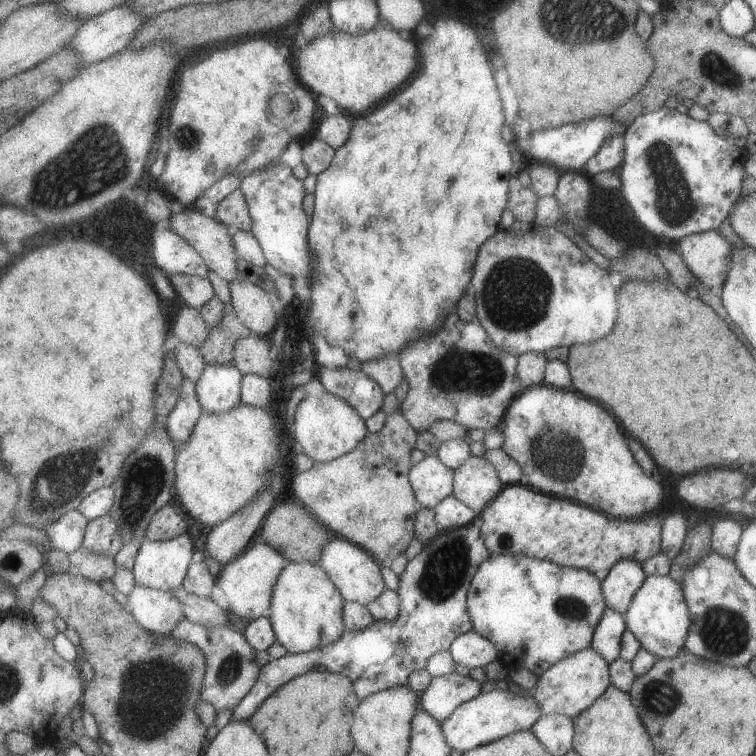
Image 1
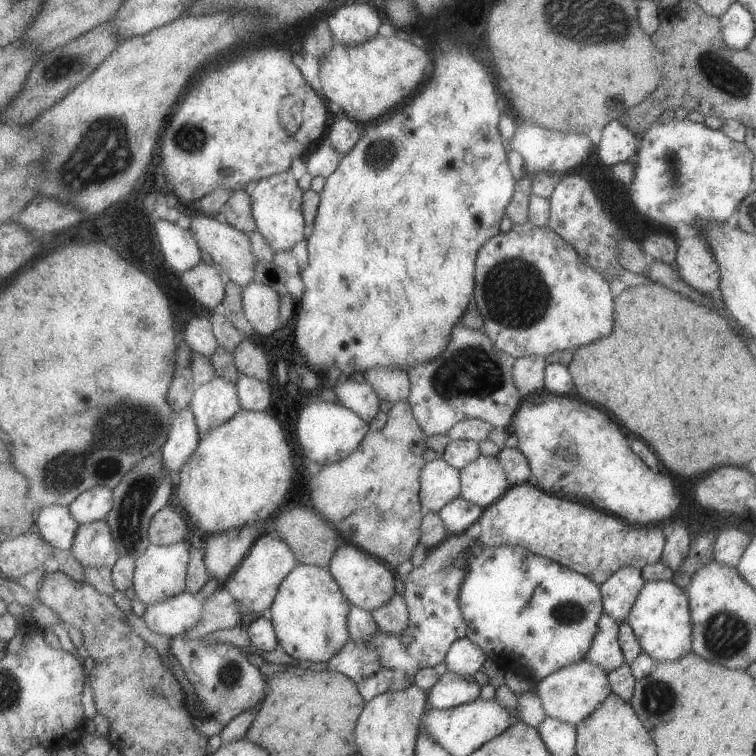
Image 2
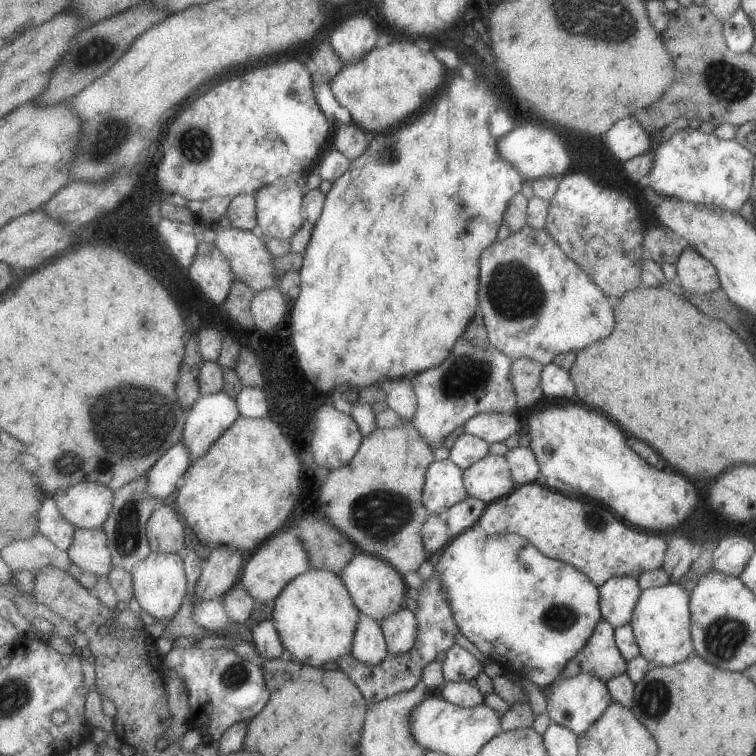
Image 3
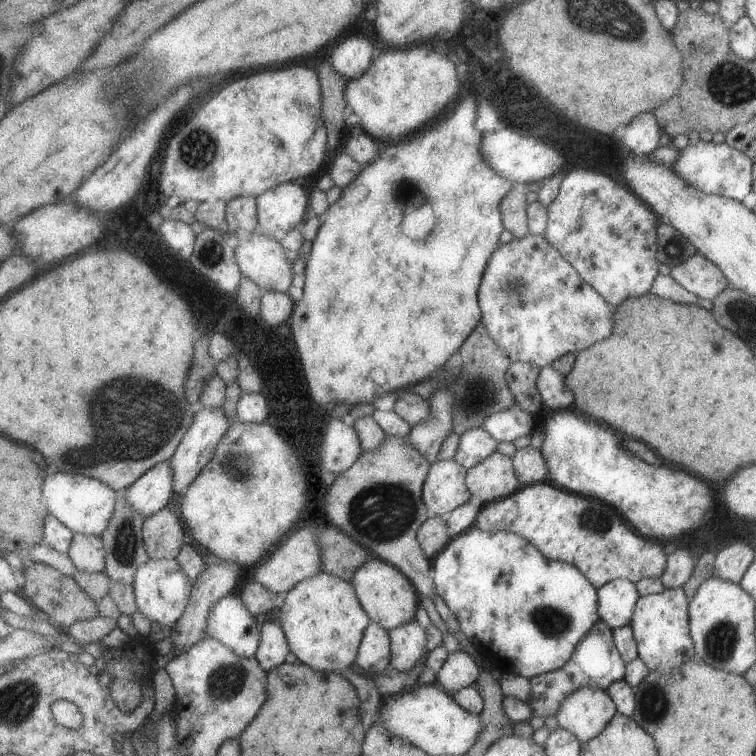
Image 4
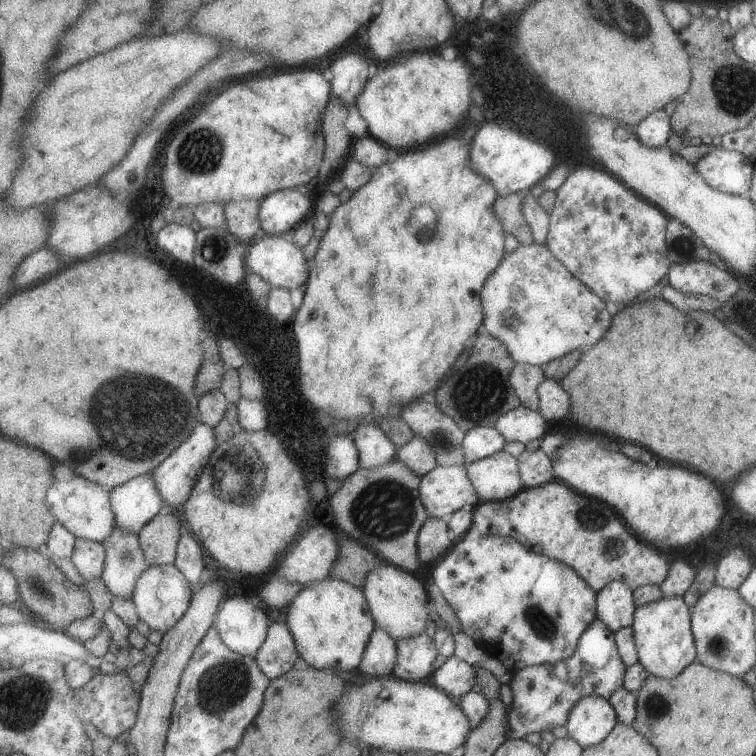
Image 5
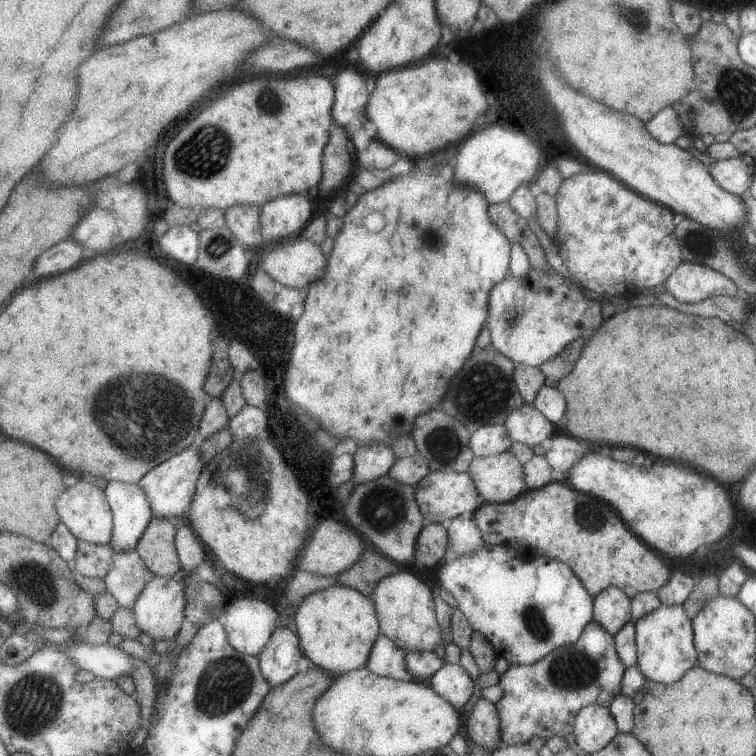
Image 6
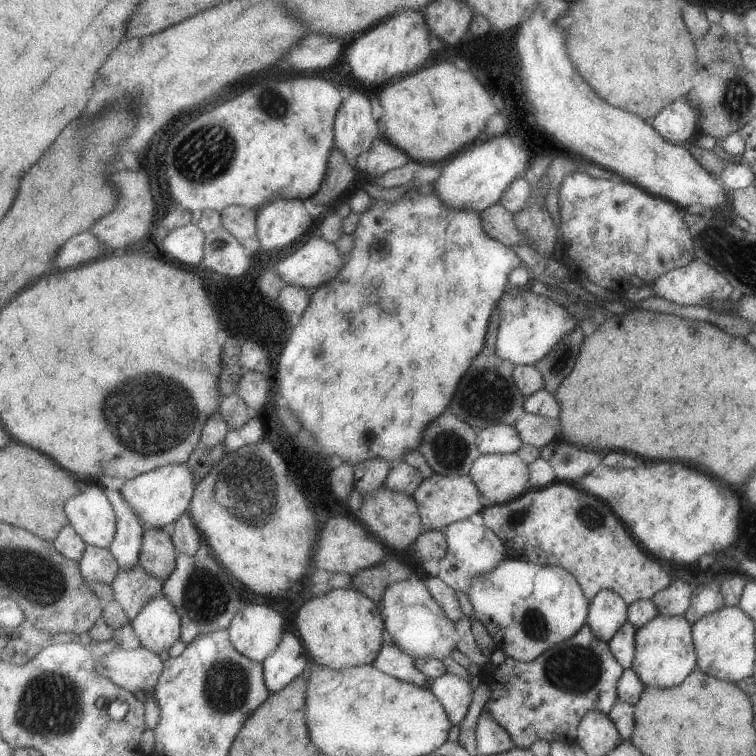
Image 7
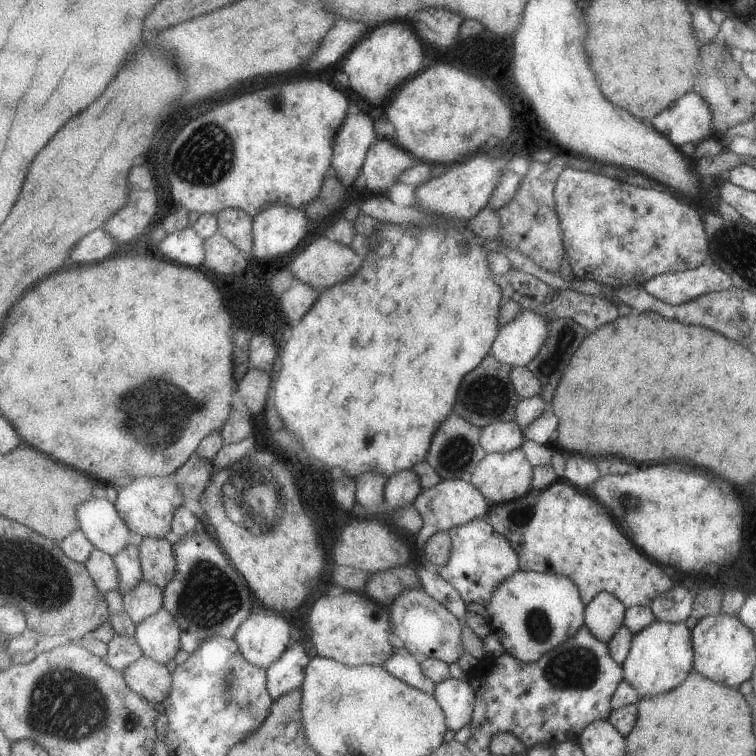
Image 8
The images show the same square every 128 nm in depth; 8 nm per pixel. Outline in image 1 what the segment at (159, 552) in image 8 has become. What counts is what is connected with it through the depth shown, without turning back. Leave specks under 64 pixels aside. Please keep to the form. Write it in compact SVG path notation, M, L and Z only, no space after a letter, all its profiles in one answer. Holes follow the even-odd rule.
M167 504L153 516L148 530L148 539L152 541L168 541L187 532L185 518Z

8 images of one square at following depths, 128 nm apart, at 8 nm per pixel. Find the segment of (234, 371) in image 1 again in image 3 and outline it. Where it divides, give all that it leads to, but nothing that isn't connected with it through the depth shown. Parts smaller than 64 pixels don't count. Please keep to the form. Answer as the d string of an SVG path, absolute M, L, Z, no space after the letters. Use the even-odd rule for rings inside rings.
M227 392L202 394L189 412L184 431L183 444L189 448L191 462L201 460L240 416L238 401Z

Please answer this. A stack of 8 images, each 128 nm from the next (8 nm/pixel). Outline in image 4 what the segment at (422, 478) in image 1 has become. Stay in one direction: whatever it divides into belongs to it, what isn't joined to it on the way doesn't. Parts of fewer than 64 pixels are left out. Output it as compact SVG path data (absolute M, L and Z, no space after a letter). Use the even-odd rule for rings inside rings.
M445 460L433 463L430 476L424 488L424 502L433 515L446 517L471 499L465 484L466 470L457 460Z

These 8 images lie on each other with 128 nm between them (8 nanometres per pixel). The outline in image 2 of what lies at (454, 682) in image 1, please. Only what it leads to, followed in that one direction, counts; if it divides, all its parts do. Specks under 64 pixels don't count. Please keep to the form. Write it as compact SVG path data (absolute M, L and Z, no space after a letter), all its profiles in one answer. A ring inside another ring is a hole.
M445 672L437 686L429 692L432 708L455 708L467 704L481 696L481 687L473 678L454 672Z

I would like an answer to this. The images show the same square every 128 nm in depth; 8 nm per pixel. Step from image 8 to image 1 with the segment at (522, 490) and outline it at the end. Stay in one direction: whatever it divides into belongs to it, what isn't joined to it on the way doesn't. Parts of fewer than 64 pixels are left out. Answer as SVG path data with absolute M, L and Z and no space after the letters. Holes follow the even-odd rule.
M471 455L469 459L463 463L459 470L455 471L455 496L471 508L475 513L479 514L483 511L487 504L491 502L502 491L504 485L499 480L498 473L495 472L494 465L489 464L483 457Z

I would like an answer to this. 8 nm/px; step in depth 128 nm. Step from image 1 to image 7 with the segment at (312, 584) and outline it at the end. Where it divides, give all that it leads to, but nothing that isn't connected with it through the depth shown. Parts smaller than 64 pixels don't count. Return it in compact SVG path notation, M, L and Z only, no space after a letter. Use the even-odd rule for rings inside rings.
M355 588L332 590L329 594L309 598L304 602L296 618L298 631L309 654L314 662L319 662L323 666L329 666L335 670L355 668L361 665L373 665L379 658L379 654L385 646L383 642L383 632L386 624L383 614L379 612L378 604Z

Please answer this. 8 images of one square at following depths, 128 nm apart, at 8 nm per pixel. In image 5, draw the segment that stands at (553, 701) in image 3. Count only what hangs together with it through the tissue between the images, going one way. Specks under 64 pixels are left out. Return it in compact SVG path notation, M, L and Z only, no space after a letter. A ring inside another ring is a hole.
M595 695L581 698L568 712L564 727L581 748L601 743L617 724L613 706L607 699Z

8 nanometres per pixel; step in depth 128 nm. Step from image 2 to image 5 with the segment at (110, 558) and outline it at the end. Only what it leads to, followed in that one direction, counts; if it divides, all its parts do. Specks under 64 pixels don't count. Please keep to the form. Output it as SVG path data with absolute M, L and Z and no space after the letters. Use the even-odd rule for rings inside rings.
M79 537L72 560L85 579L102 577L106 568L106 546L101 542Z

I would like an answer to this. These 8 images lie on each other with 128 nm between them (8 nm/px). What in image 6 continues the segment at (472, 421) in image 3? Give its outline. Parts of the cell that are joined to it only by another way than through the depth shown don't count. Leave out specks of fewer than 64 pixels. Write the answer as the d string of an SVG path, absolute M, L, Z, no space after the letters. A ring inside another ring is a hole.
M531 405L512 411L503 424L510 440L534 447L536 444L546 444L552 434L552 425Z

